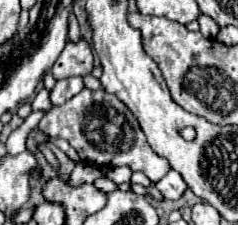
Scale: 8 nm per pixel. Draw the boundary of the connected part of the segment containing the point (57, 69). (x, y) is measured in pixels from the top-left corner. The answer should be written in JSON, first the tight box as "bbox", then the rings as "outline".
{"bbox":[52,40,94,80],"outline":[[[80,40],[78,44],[68,42],[60,58],[52,66],[52,76],[56,80],[70,78],[70,76],[86,76],[92,72],[92,68],[94,68],[94,56],[88,42],[84,40]]]}

